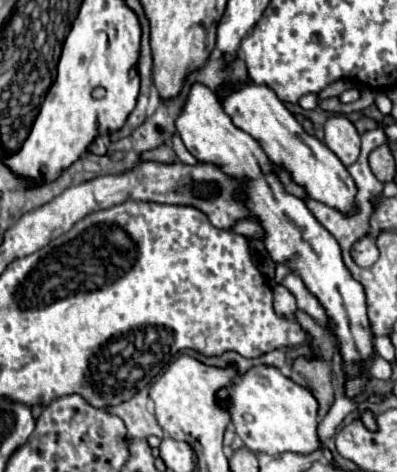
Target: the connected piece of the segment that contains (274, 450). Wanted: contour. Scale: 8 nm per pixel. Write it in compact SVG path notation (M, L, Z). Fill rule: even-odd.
M267 365L253 367L229 389L219 391L219 397L231 399L231 417L237 435L253 453L279 455L291 451L299 455L311 455L313 451L321 449L317 435L319 419L315 397L305 387L283 377L279 369Z

